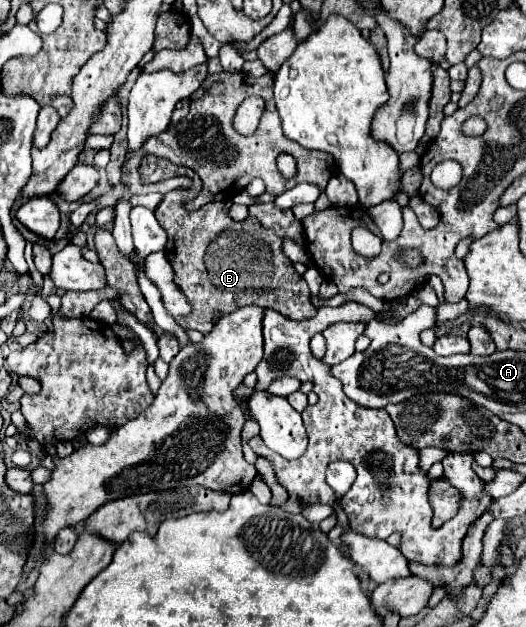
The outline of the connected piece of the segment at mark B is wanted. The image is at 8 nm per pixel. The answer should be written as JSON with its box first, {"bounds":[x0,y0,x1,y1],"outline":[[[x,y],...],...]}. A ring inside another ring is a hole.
{"bounds":[155,168,315,334],"outline":[[[179,168],[177,174],[189,176],[193,186],[189,190],[173,190],[165,194],[155,210],[159,224],[169,236],[165,254],[173,268],[173,280],[191,306],[191,314],[187,314],[187,318],[177,318],[175,322],[185,330],[193,328],[207,334],[213,326],[211,314],[225,316],[249,304],[277,310],[291,320],[307,320],[315,316],[309,288],[299,282],[293,262],[283,254],[281,238],[273,230],[263,228],[257,218],[249,216],[243,222],[235,222],[229,216],[229,200],[209,202],[195,212],[187,212],[183,204],[201,192],[203,182],[189,168]]]}

